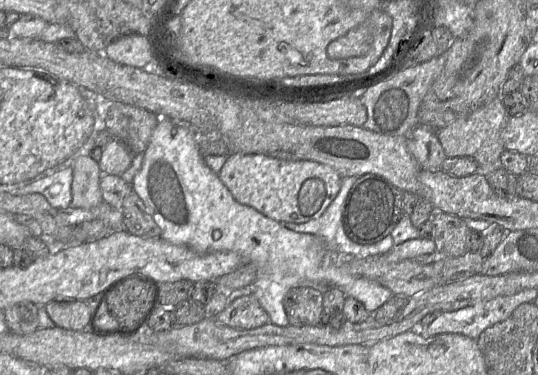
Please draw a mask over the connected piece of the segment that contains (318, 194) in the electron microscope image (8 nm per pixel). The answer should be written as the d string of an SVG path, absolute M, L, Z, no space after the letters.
M229 154L217 175L239 203L280 223L304 223L319 218L339 193L342 180L327 165L264 154Z

